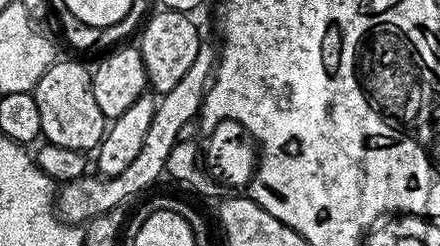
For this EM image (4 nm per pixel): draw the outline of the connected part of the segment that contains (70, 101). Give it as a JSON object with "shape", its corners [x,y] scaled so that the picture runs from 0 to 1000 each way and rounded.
{"shape":[[[127,240],[75,362],[91,463],[95,565],[111,585],[148,593],[191,626],[223,606],[239,533],[239,476],[220,447],[207,346],[209,280],[170,244]]]}

